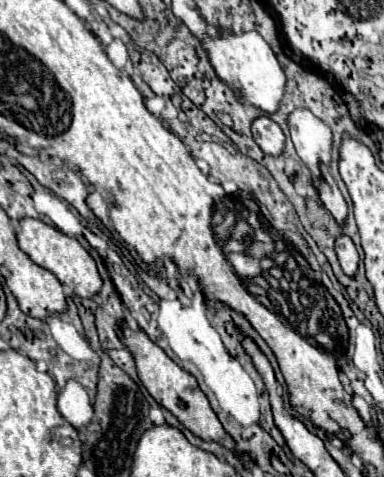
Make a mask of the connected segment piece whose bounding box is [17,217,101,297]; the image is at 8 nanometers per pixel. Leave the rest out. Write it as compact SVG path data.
M23 217L19 221L19 233L17 233L17 243L19 247L43 269L51 271L63 287L71 289L73 295L79 297L93 297L99 289L101 289L101 277L97 273L95 261L93 257L81 247L81 243L73 237L67 237L65 233L61 233L59 229L47 225L41 219L31 219L31 217Z

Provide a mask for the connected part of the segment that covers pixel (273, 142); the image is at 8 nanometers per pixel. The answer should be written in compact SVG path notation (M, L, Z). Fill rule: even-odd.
M259 117L253 123L251 131L253 131L255 143L261 147L263 153L273 155L273 157L279 157L283 153L283 149L285 149L285 135L283 135L281 127L275 121L271 121L269 117Z

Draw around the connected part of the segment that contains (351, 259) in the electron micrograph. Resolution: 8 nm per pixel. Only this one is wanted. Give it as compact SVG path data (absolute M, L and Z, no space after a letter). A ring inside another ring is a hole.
M341 235L337 241L335 241L335 251L337 251L337 257L339 257L339 263L341 263L341 269L347 277L355 277L357 273L357 267L359 267L359 253L353 245L353 241L345 235Z

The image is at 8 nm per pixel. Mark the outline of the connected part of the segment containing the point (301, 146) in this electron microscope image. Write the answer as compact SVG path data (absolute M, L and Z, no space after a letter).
M295 109L289 115L291 139L301 161L309 167L315 179L321 179L321 165L331 163L333 133L327 123L309 113L309 109Z

